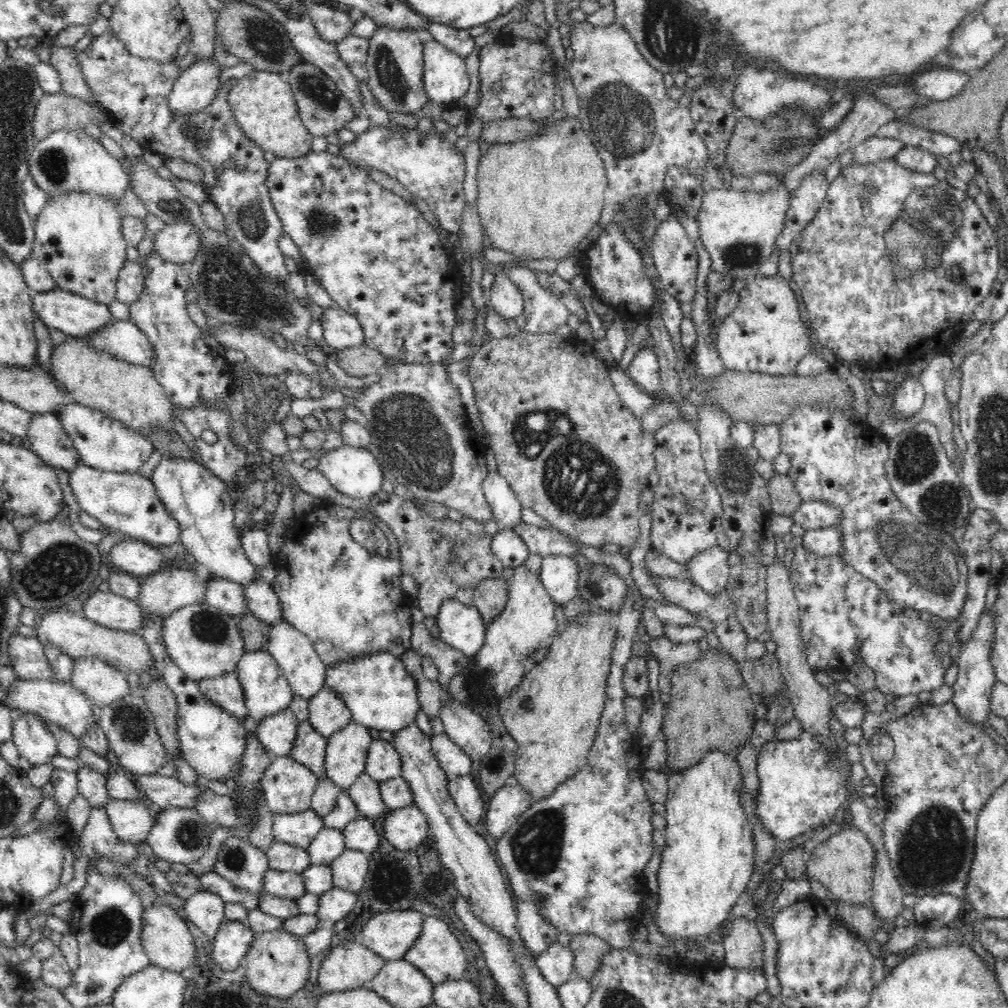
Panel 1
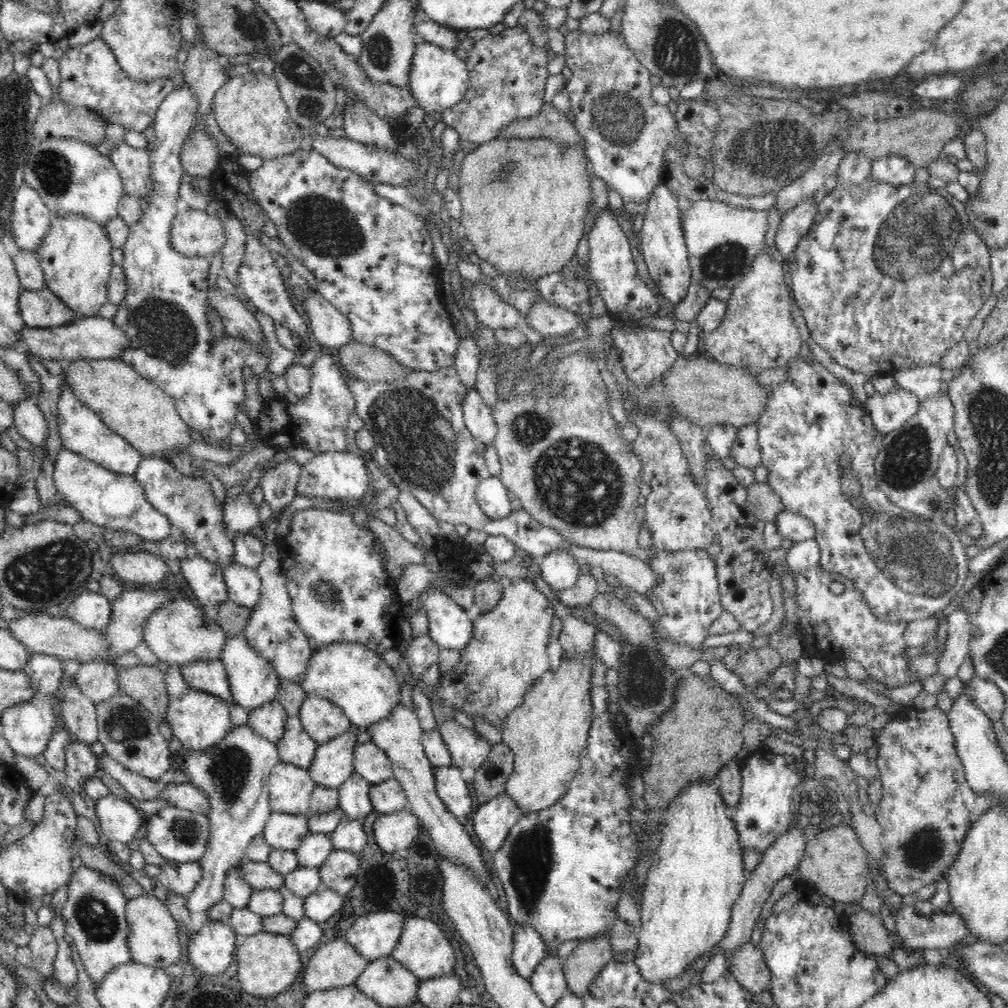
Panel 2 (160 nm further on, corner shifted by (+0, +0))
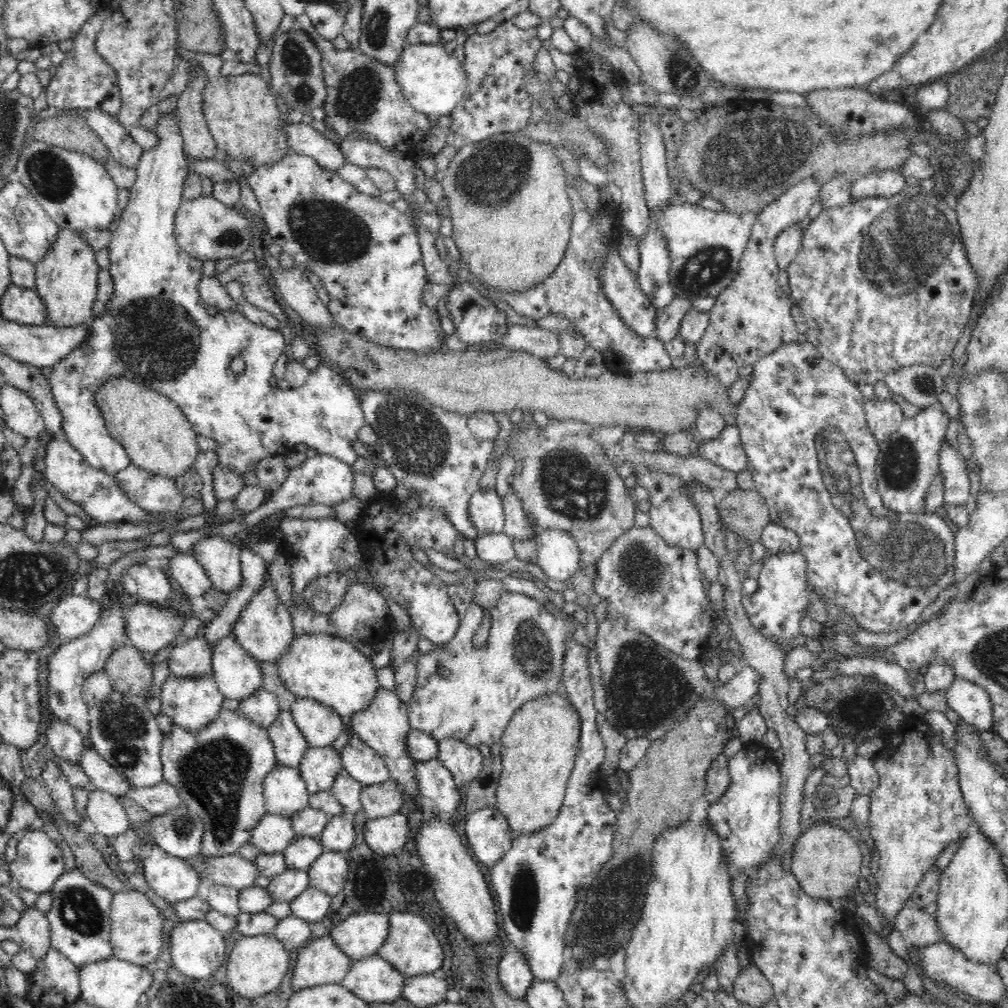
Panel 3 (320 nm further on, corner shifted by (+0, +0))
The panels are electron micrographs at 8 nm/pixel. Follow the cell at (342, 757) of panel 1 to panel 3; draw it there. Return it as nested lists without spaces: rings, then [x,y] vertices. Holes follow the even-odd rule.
[[[332,745],[324,748],[308,747],[298,767],[309,796],[328,791],[334,784],[336,774],[343,768],[341,753]]]

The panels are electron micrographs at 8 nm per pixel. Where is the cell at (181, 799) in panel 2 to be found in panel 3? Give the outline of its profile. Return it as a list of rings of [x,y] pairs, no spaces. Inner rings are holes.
[[[166,781],[156,786],[134,787],[125,797],[131,798],[153,816],[164,814],[183,804],[176,787]]]

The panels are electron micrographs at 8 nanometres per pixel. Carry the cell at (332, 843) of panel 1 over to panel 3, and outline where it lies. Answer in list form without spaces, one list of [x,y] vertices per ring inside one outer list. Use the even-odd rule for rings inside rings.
[[[300,836],[289,842],[283,853],[288,869],[307,872],[324,850],[320,838]]]

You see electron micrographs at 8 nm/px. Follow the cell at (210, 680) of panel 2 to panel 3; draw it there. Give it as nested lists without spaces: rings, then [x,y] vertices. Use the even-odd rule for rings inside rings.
[[[195,636],[173,646],[168,665],[172,675],[177,677],[212,675],[212,652],[203,636]]]

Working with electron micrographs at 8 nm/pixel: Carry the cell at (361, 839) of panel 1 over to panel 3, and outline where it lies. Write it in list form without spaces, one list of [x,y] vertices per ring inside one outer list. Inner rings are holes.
[[[336,815],[330,818],[320,834],[320,841],[328,851],[349,851],[356,840],[356,832],[352,821]]]

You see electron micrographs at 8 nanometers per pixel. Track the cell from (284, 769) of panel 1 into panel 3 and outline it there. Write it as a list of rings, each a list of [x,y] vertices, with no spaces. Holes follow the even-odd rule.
[[[277,764],[263,782],[267,813],[289,817],[309,806],[309,794],[299,767]]]

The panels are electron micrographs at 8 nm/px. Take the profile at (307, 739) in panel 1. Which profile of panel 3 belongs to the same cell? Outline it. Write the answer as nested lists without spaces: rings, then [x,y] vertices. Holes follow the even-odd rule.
[[[280,710],[279,714],[267,732],[274,743],[278,764],[296,768],[309,746],[292,713]]]

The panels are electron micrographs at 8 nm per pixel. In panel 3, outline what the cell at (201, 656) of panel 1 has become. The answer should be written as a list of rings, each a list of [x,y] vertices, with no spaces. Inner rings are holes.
[[[132,604],[124,612],[130,646],[146,656],[176,646],[176,638],[182,632],[186,618],[168,605]]]

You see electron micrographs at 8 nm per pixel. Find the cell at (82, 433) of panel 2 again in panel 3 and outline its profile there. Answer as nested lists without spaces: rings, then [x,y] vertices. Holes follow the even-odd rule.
[[[175,112],[160,118],[154,132],[159,137],[159,144],[143,152],[136,169],[136,182],[130,188],[129,201],[122,210],[122,219],[112,235],[112,242],[106,246],[110,255],[109,273],[115,284],[112,298],[105,304],[106,310],[92,317],[88,323],[89,337],[67,357],[59,360],[47,378],[62,413],[66,440],[90,466],[110,475],[131,464],[125,448],[109,433],[100,407],[96,405],[97,391],[110,378],[120,376],[146,384],[151,390],[170,397],[197,434],[216,442],[217,466],[237,472],[243,478],[255,471],[262,458],[268,455],[284,456],[301,442],[318,453],[329,454],[352,465],[357,458],[352,442],[358,439],[360,428],[366,423],[359,393],[346,384],[336,369],[320,363],[311,371],[308,381],[299,388],[280,390],[270,386],[272,368],[280,354],[287,350],[290,335],[277,328],[252,323],[241,311],[212,311],[200,296],[197,286],[203,275],[202,261],[184,253],[175,238],[176,211],[184,199],[184,182],[190,174]],[[236,356],[245,362],[244,372],[240,374],[230,369]]]

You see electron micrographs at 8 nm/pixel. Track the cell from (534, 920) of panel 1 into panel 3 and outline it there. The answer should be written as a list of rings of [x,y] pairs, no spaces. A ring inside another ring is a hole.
[[[513,946],[507,947],[498,967],[498,978],[501,988],[510,998],[525,998],[529,986],[535,979],[527,963],[527,958]]]

